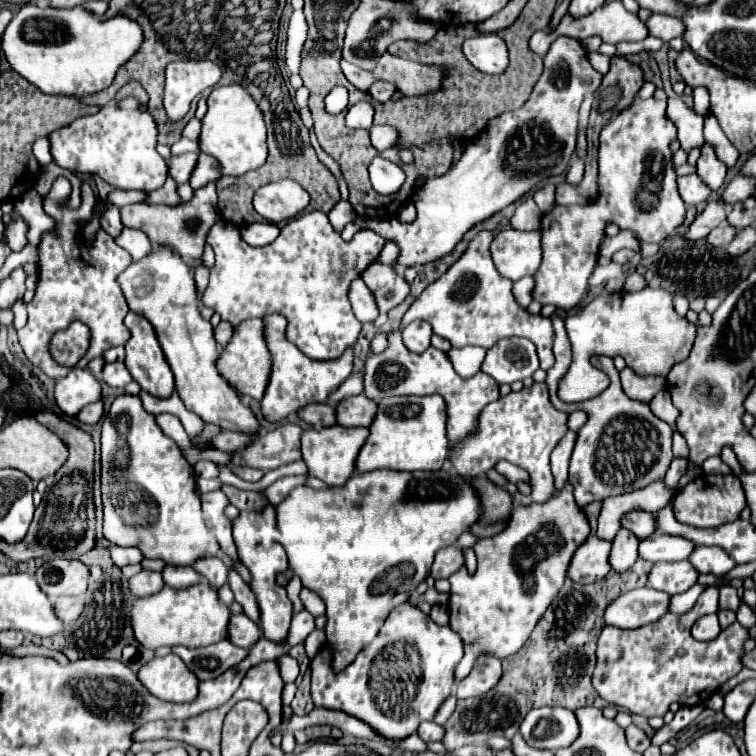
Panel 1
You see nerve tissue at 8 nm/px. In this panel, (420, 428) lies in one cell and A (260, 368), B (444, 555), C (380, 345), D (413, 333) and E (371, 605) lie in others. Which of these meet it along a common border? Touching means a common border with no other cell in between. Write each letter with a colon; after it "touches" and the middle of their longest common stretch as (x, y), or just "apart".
A: apart
B: apart
C: apart
D: apart
E: touches (397, 470)

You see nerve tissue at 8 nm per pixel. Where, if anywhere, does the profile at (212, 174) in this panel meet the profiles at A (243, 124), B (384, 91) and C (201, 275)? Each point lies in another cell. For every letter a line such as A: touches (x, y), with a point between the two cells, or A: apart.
A: touches (215, 159)
B: apart
C: apart

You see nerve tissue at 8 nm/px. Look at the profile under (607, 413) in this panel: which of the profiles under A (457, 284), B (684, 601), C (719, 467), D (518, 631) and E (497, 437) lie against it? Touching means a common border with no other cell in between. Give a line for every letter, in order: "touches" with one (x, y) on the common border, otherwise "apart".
A: touches (552, 344)
B: apart
C: apart
D: touches (573, 494)
E: touches (551, 402)

